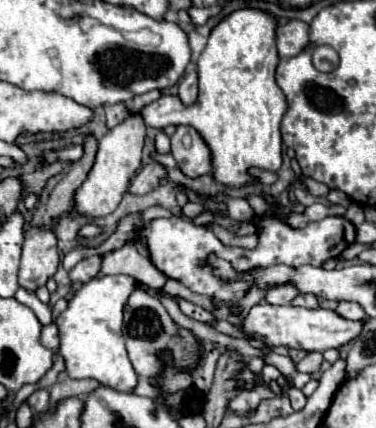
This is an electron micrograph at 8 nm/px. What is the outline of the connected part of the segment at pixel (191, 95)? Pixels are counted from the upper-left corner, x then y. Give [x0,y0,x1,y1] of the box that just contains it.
[178,72,198,104]

